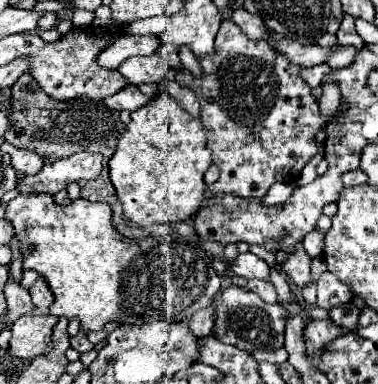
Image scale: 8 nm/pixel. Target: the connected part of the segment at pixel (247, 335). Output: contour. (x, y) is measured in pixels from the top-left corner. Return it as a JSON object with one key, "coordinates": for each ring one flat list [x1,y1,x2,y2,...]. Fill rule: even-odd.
{"coordinates":[[227,287,219,291,213,299,215,305,215,337,223,343,235,345,243,351,275,351,283,347,283,321,279,303,263,303,257,293,251,293,241,287]]}

